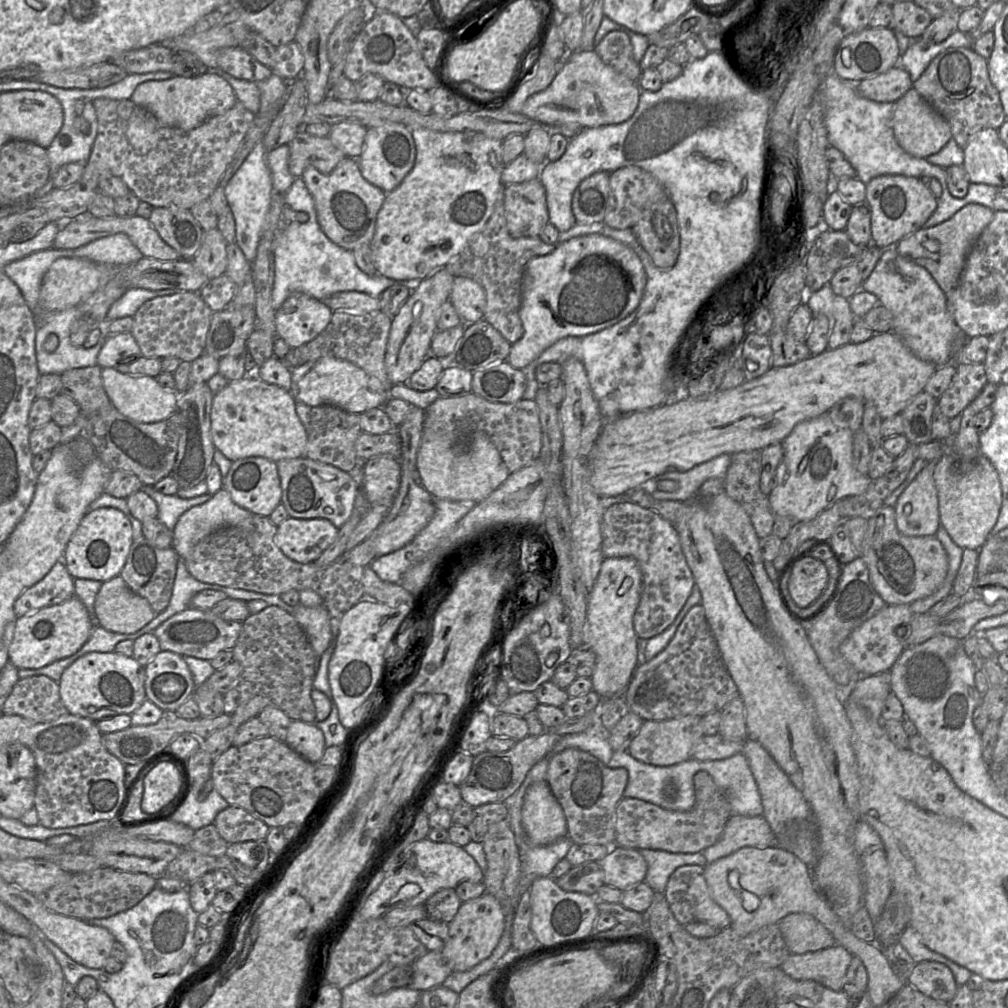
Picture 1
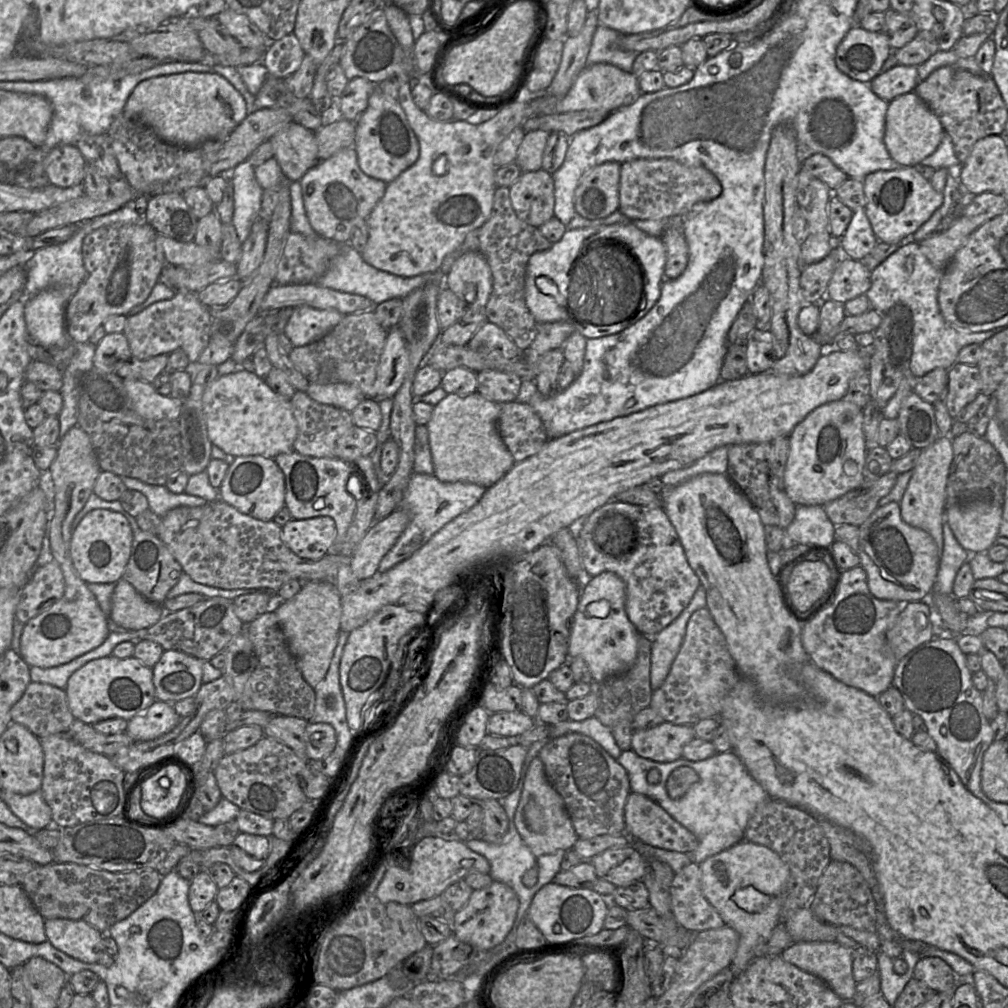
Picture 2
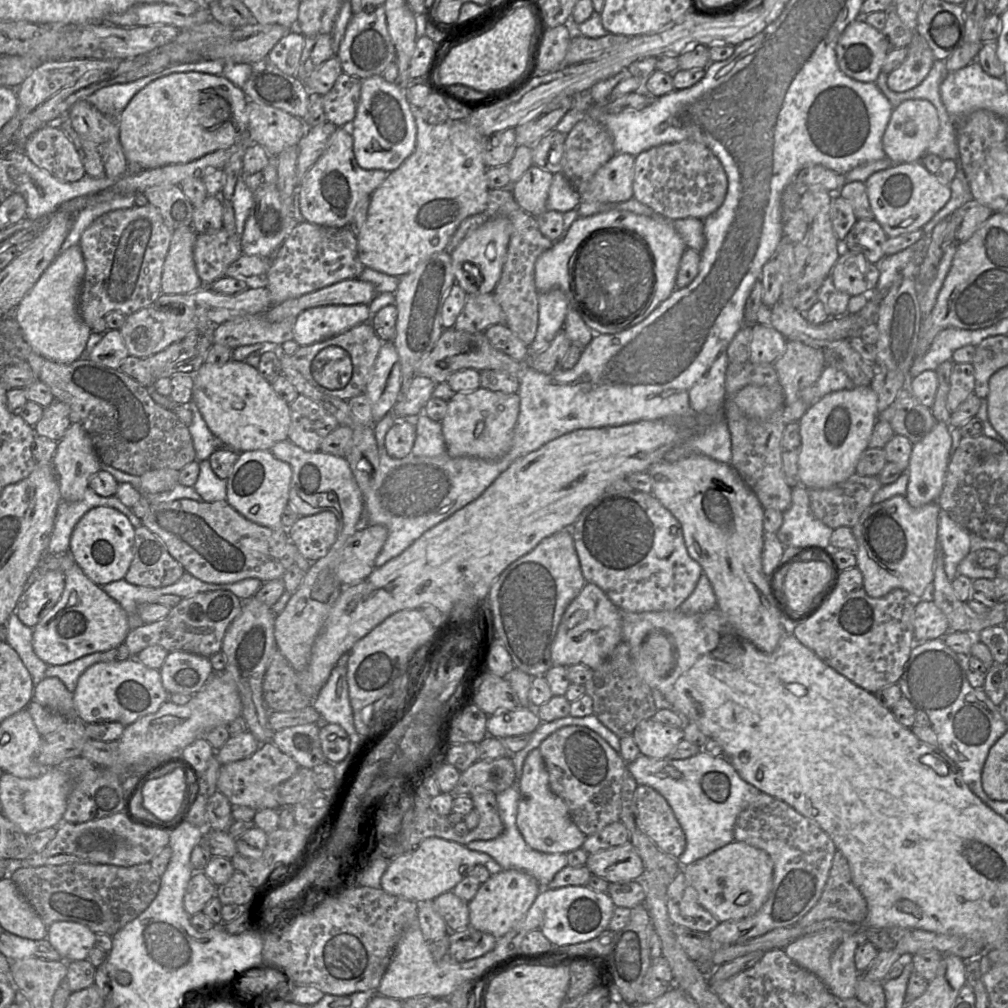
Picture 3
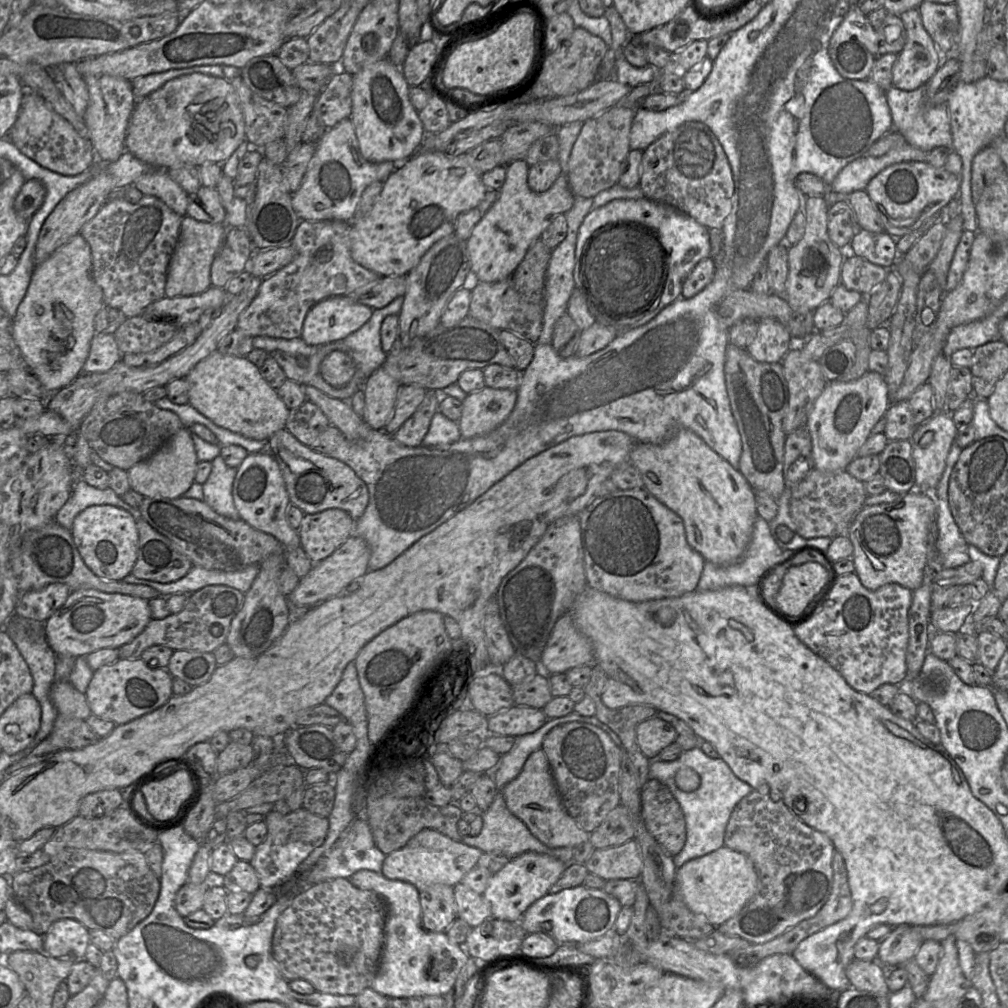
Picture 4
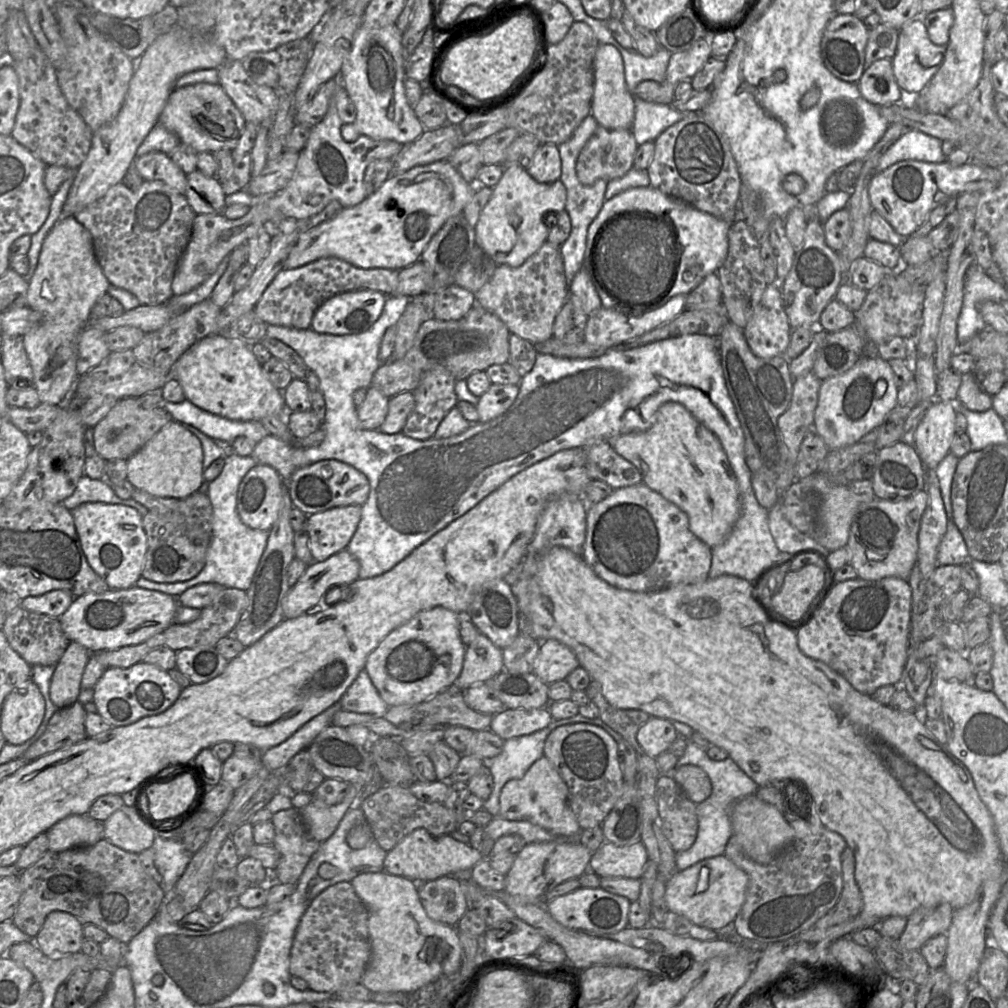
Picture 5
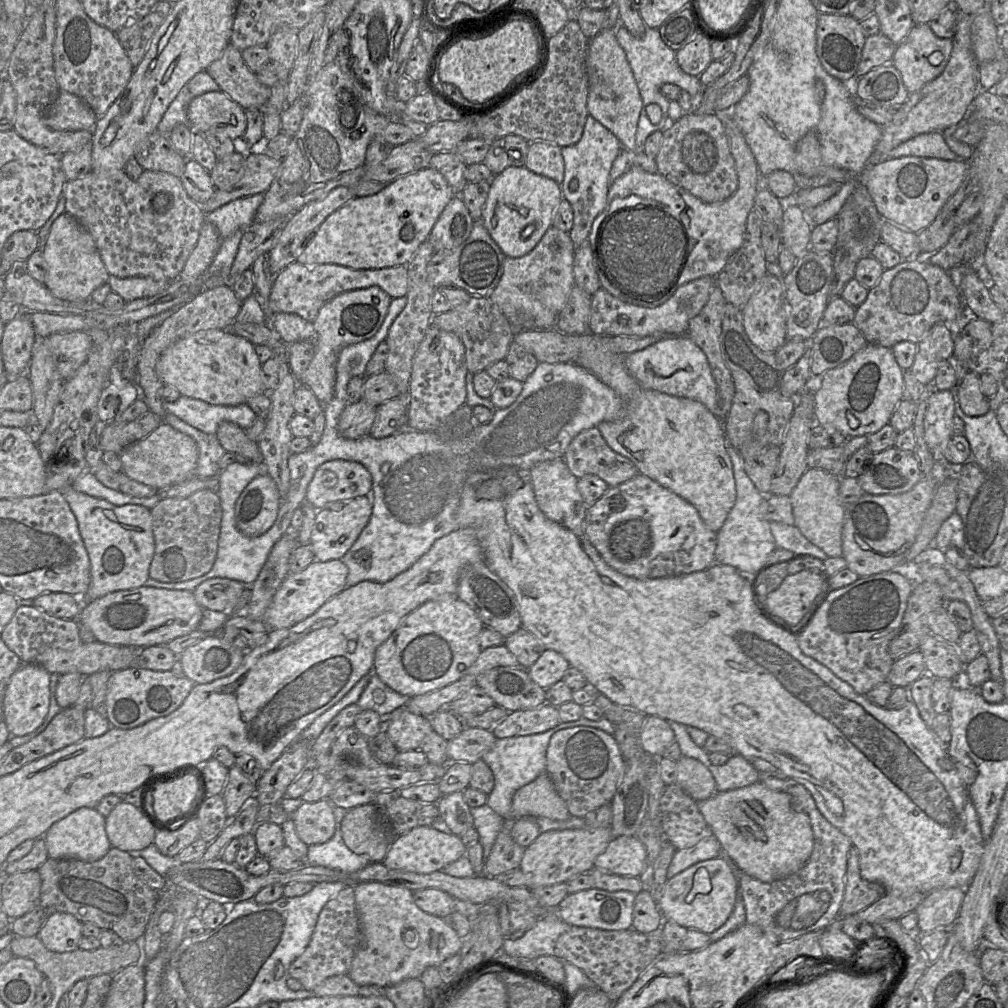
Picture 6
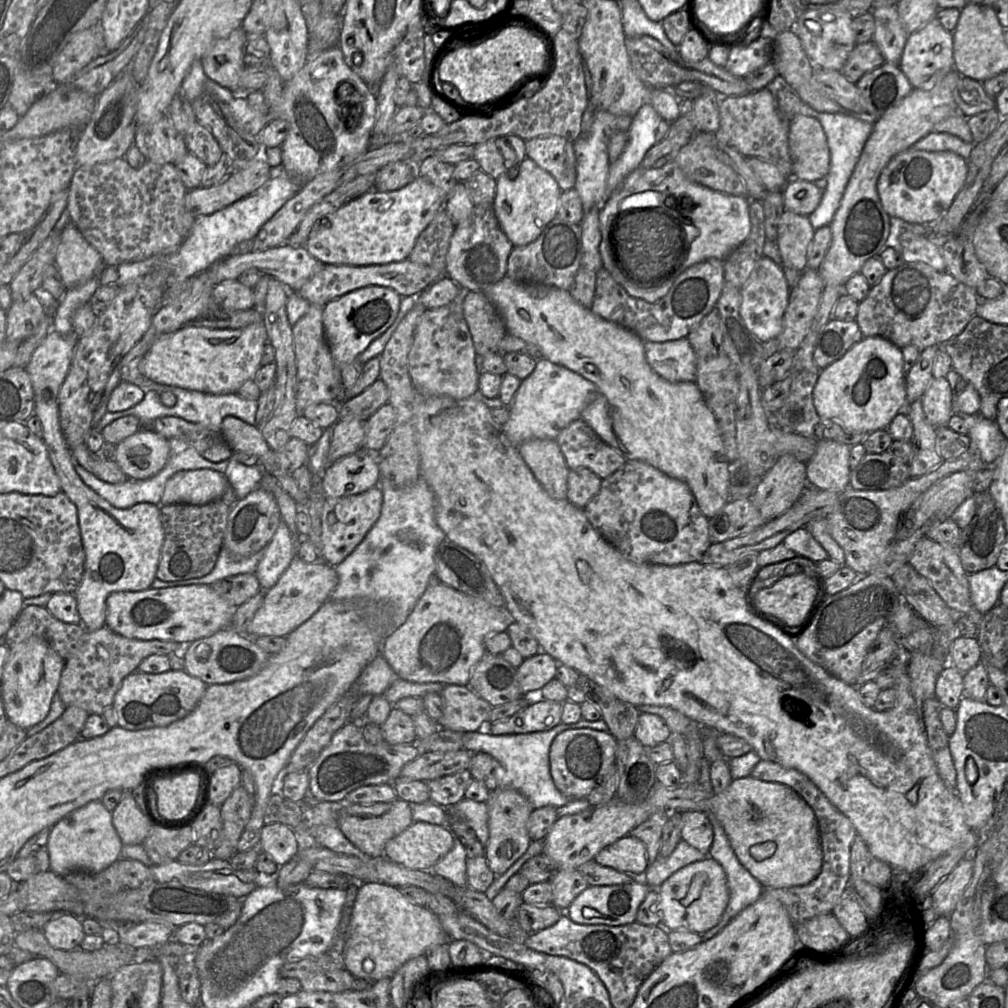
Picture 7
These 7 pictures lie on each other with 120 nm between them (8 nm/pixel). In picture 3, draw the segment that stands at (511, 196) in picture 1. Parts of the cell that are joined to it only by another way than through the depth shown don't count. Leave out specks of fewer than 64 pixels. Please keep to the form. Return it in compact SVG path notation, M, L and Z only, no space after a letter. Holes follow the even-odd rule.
M532 165L514 184L511 191L522 210L537 218L547 211L546 203L553 174Z

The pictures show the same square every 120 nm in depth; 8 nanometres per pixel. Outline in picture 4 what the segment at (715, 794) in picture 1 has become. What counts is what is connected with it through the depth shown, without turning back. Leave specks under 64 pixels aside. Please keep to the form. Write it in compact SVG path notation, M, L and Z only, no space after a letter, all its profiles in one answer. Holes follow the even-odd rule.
M649 779L641 789L641 820L655 840L671 856L686 842L686 822L679 802L657 779Z

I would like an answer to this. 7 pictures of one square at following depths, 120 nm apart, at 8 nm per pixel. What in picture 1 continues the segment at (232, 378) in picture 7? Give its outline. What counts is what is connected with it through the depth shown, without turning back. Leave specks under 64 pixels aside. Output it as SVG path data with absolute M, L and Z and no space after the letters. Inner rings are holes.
M243 377L229 381L221 391L213 394L210 421L215 449L232 462L248 457L264 457L274 462L304 457L307 434L297 415L295 399L289 391L260 378Z

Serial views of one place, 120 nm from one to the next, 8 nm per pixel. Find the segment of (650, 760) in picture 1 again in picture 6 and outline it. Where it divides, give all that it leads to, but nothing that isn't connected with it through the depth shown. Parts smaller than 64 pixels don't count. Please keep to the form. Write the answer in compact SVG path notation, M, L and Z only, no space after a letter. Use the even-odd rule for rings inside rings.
M658 716L647 717L639 737L641 749L655 759L675 741L675 735L667 720Z

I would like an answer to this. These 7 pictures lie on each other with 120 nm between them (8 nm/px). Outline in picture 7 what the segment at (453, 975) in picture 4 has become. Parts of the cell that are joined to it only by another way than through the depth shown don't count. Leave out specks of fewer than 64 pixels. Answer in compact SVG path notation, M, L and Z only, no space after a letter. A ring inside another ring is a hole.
M380 882L359 883L343 951L344 967L354 978L376 982L383 978L391 978L406 961L425 955L429 948L442 944L449 945L449 940L455 939L449 939L442 928L439 917L427 907L411 903L399 888Z

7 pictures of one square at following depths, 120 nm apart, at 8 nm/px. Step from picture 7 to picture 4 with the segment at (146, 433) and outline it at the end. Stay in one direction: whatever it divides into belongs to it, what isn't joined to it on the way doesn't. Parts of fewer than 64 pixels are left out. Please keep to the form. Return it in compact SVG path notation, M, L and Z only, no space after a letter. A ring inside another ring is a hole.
M181 428L159 450L127 472L130 487L149 498L180 498L195 482L198 459L189 428Z

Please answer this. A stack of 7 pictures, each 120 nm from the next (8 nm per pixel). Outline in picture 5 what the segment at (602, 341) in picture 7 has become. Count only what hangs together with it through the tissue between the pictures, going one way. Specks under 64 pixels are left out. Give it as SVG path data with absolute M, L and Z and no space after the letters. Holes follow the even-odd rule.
M666 402L649 429L609 441L619 455L638 469L646 486L687 514L689 529L697 538L711 548L727 538L741 512L736 478L718 438L687 408Z

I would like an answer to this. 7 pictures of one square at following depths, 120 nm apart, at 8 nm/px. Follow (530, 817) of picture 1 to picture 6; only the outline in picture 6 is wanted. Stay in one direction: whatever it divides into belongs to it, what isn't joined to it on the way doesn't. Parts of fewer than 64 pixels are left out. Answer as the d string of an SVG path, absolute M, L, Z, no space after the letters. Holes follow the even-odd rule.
M547 772L514 793L511 818L514 820L521 817L545 817L551 820L565 820L570 817L564 800Z

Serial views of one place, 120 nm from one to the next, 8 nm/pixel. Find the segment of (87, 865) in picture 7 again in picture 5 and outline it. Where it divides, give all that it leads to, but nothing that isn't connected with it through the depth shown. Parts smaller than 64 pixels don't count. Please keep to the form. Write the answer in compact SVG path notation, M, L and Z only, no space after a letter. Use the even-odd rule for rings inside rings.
M70 815L54 824L46 834L49 850L60 852L96 844L104 838L104 825L88 815Z

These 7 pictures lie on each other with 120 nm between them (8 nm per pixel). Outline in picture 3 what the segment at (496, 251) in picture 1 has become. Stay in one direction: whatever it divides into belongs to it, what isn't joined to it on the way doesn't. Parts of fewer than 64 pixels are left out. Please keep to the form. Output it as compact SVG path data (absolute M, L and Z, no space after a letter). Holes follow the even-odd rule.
M511 187L489 190L487 208L479 214L467 217L460 223L445 251L452 254L468 235L494 217L508 218L513 230L501 278L493 294L504 313L504 325L527 347L530 347L535 339L539 324L539 292L534 280L535 262L543 252L553 245L553 242L541 233L537 219L520 208L513 197Z

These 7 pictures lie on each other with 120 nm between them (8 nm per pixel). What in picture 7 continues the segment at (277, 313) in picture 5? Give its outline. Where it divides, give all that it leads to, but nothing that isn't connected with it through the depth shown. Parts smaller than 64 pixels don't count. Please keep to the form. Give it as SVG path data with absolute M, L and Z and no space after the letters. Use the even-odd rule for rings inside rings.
M406 259L384 265L353 266L323 264L321 268L296 292L310 305L325 306L329 301L348 292L370 285L389 287L400 296L418 295L441 277L445 272Z

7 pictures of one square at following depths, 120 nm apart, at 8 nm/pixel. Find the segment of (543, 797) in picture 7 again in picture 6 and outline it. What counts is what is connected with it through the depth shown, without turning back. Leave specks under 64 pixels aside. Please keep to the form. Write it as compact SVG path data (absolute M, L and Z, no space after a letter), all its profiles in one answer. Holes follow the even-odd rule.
M582 716L575 721L560 722L554 728L542 733L496 739L492 748L481 758L490 767L494 776L494 787L487 796L485 804L491 807L498 815L510 824L513 821L511 818L511 806L514 793L519 788L532 782L539 775L546 772L546 752L553 734L559 730L576 726L597 728L610 735L613 735L615 732L615 726L604 717L600 720L589 720Z

